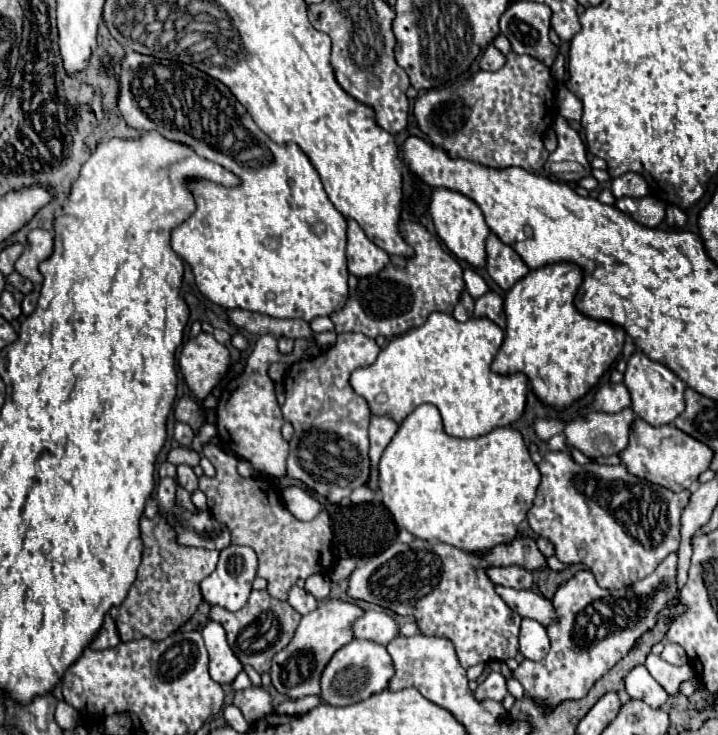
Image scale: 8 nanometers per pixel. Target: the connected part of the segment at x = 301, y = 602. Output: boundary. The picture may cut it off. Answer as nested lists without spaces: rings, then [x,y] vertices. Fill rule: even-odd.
[[[297,585],[291,587],[287,601],[289,601],[289,605],[291,605],[295,611],[299,611],[301,615],[307,615],[309,611],[313,611],[313,609],[317,607],[317,599],[315,599],[311,593],[307,593],[305,589],[297,587]]]

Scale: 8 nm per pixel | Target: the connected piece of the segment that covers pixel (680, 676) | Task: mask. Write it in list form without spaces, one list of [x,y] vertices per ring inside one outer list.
[[[649,655],[647,661],[645,661],[645,667],[649,669],[649,673],[657,679],[657,683],[669,693],[677,693],[679,691],[679,683],[685,681],[685,679],[691,679],[695,675],[693,667],[689,665],[683,665],[683,667],[675,667],[675,665],[669,665],[665,663],[661,657],[657,655]]]

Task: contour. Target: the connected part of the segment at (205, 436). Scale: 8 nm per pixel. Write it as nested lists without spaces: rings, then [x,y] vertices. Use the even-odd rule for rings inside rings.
[[[207,423],[205,427],[201,427],[201,431],[199,431],[199,435],[195,437],[195,441],[193,441],[193,447],[191,447],[191,449],[201,451],[201,447],[203,447],[209,439],[213,439],[215,435],[217,435],[217,427],[215,427],[215,425],[211,425],[211,423]]]

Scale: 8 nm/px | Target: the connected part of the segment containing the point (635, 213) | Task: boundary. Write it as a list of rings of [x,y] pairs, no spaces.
[[[647,195],[641,199],[619,199],[617,209],[621,209],[625,215],[629,215],[633,221],[645,225],[645,227],[657,227],[665,219],[665,203]]]

